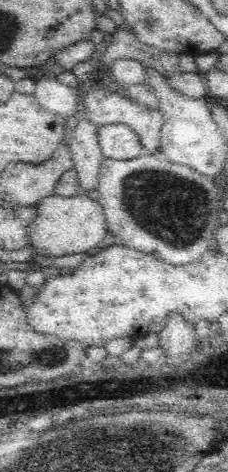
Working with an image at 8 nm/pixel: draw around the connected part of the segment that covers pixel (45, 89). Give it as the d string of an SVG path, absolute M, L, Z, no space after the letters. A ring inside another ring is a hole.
M38 79L35 81L35 95L38 104L49 113L64 120L74 117L79 109L79 97L75 89L64 85L57 79Z

